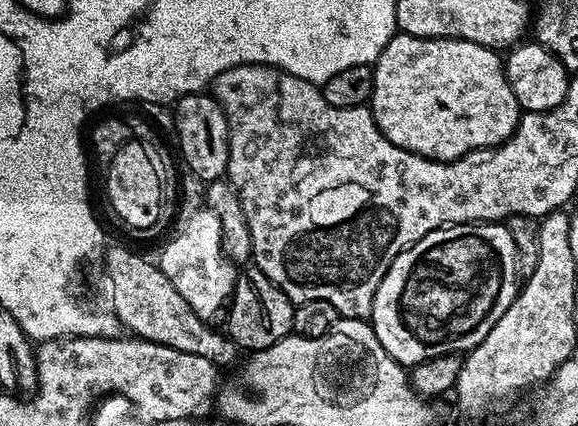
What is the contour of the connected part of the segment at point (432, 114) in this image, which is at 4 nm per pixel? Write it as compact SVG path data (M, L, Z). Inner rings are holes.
M396 34L373 67L375 77L369 107L381 134L426 160L456 160L478 148L495 148L505 143L519 125L521 109L507 81L504 61L494 48L468 40L430 40Z

